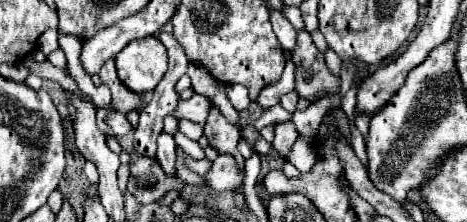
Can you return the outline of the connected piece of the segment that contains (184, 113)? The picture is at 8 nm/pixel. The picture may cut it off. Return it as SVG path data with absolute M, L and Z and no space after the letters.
M194 94L190 100L180 100L176 110L172 112L172 116L176 120L192 120L196 124L204 124L204 120L208 118L208 108L210 108L210 100L206 96L200 96L200 94Z

